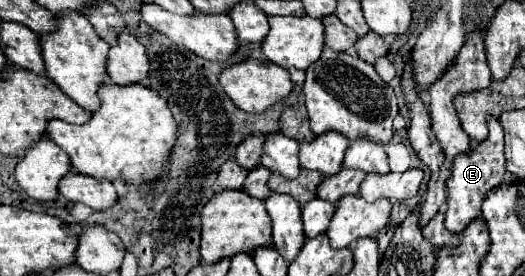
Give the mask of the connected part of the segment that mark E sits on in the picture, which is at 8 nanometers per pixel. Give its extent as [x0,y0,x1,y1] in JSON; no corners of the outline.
[446,117,506,233]

